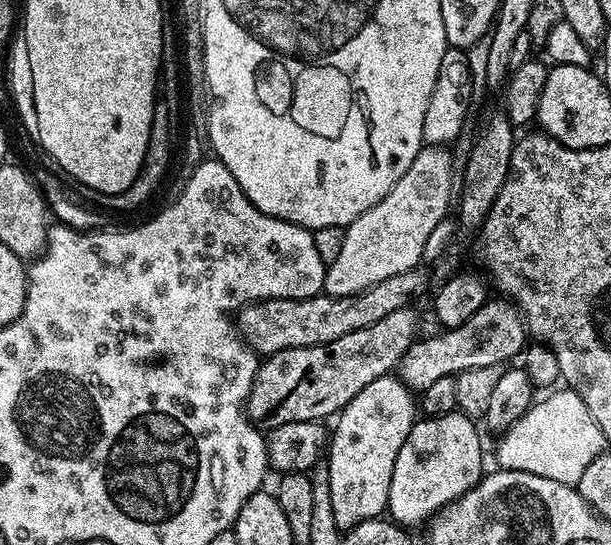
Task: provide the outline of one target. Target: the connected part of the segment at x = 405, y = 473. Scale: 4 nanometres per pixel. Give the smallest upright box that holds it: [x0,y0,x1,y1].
[387,409,485,529]

